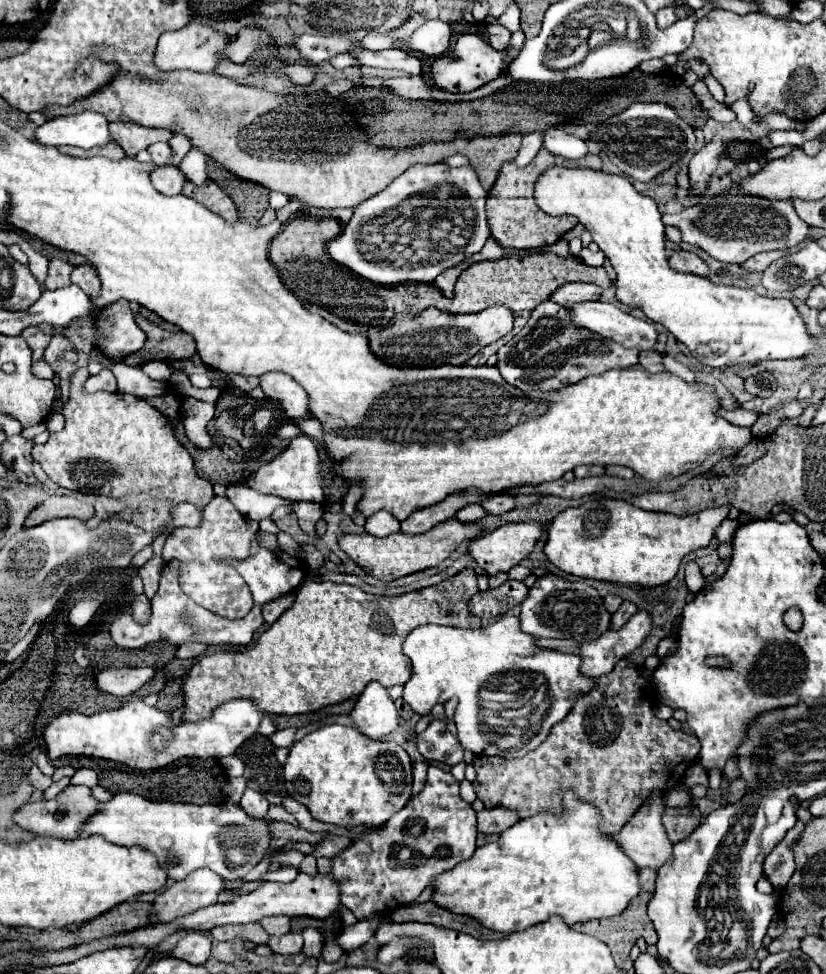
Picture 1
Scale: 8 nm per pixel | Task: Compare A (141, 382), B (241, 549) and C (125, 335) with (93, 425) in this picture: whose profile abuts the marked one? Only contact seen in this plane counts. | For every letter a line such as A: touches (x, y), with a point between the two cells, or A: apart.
A: touches (132, 394)
B: touches (208, 503)
C: apart

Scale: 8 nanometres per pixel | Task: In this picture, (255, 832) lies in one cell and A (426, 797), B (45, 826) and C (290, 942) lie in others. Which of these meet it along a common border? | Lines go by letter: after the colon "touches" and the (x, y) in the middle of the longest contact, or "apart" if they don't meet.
A: apart
B: touches (88, 818)
C: apart

